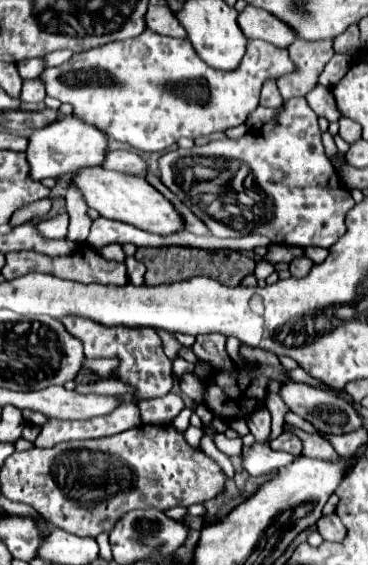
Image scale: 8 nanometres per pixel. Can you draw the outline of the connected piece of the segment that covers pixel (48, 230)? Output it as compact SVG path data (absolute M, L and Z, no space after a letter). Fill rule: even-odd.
M62 211L62 213L58 213L58 215L50 217L50 219L42 219L38 223L38 231L48 239L66 239L68 221L70 221L68 213Z

